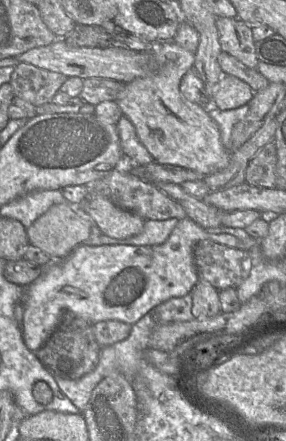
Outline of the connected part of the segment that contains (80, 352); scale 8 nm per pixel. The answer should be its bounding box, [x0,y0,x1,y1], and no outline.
[34,311,101,379]

